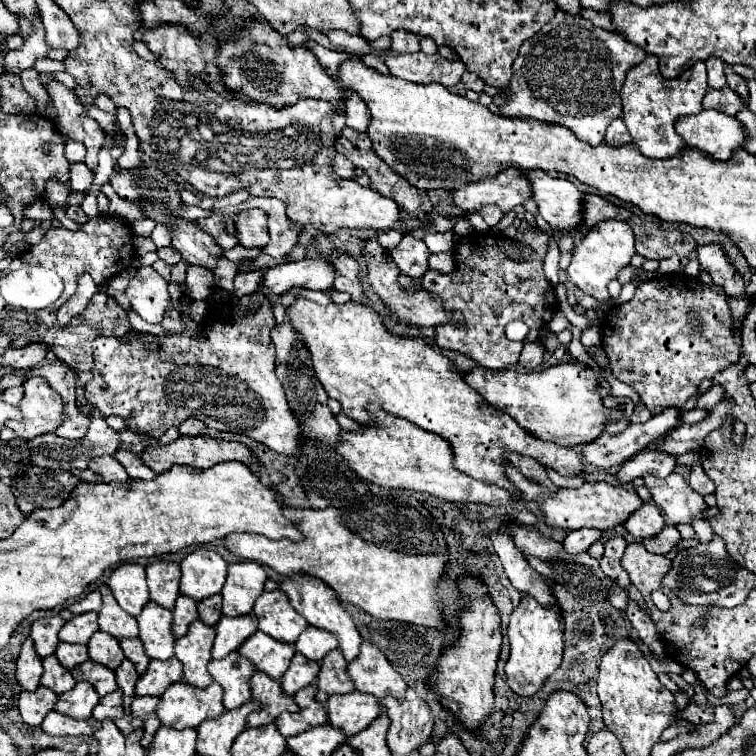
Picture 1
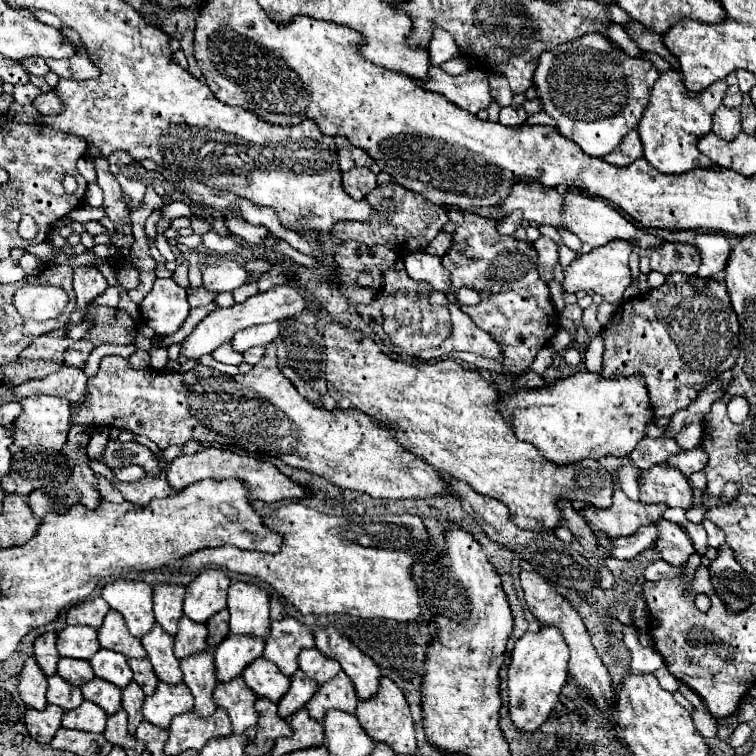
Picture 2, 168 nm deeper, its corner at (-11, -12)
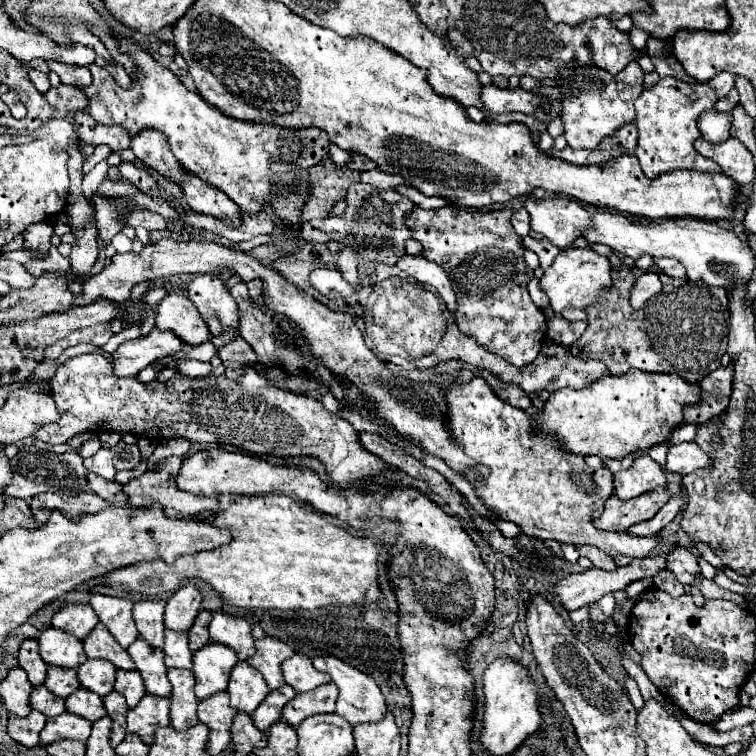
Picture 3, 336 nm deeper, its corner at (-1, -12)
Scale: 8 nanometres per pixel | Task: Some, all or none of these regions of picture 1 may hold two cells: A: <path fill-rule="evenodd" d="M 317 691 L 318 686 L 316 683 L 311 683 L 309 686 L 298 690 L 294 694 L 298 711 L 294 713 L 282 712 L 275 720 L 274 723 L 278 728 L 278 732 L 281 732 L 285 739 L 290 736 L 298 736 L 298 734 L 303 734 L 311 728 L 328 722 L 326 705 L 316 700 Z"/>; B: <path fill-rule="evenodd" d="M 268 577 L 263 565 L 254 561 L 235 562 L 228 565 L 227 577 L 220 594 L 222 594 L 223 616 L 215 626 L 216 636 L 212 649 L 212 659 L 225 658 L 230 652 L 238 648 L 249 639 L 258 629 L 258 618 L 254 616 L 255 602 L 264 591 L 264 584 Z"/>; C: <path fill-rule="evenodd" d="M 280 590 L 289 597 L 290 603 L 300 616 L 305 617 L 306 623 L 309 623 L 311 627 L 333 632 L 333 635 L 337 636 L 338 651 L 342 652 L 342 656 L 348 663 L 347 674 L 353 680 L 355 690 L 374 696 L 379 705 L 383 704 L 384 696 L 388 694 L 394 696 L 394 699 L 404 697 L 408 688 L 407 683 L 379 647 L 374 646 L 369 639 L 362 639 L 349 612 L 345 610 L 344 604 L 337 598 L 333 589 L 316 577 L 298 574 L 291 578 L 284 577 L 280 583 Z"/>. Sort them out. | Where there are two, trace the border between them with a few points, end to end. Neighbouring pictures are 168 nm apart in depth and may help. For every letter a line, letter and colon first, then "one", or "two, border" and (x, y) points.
A: one
B: two, border (252, 611), (234, 616), (223, 615)
C: two, border (362, 639), (359, 645), (359, 653), (348, 663)

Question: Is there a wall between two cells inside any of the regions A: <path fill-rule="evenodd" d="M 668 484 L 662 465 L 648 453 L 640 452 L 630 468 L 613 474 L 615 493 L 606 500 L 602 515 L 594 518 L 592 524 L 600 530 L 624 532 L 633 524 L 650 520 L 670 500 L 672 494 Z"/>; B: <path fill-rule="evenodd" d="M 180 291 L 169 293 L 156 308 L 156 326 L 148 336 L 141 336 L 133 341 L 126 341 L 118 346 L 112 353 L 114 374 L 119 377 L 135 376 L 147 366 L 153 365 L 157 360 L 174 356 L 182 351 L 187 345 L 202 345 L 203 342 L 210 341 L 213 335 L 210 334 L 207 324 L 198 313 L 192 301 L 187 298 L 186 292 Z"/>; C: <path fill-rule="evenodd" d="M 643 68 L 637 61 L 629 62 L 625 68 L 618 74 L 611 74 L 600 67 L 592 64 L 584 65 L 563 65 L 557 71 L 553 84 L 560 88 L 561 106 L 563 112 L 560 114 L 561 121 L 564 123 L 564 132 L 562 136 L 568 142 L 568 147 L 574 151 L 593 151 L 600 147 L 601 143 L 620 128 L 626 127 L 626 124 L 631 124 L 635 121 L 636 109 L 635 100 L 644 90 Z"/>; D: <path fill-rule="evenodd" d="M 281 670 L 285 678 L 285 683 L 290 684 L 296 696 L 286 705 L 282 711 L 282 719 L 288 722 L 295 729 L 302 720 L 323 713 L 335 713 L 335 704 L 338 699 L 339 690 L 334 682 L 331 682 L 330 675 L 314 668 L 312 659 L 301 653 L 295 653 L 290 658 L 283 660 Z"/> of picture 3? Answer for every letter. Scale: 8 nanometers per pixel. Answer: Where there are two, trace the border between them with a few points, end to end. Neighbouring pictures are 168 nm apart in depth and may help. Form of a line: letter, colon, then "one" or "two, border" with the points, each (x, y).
A: two, border (667, 487), (646, 491), (625, 500), (614, 493)
B: two, border (155, 328), (174, 331), (187, 344)
C: one
D: two, border (330, 681), (307, 691), (296, 693)

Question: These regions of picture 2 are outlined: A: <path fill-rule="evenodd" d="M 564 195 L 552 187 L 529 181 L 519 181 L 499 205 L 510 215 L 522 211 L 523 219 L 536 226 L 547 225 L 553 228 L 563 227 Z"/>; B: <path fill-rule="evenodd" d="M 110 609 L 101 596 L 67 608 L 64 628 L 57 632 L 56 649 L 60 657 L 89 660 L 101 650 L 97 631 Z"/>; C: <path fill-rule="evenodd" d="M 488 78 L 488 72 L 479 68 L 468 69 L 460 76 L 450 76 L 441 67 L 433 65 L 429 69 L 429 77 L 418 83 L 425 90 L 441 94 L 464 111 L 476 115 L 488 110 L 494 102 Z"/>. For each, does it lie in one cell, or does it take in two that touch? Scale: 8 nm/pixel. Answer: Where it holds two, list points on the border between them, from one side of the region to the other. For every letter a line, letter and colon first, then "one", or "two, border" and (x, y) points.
A: one
B: two, border (65, 624), (88, 625), (96, 631)
C: one

